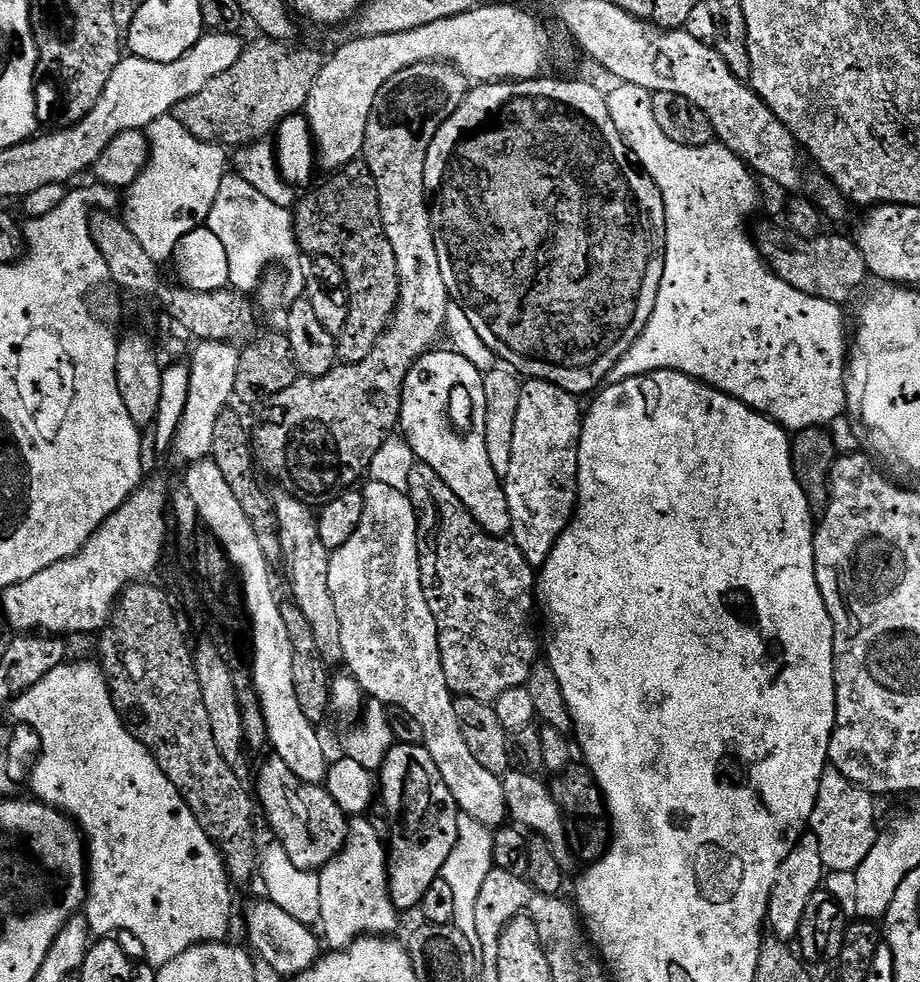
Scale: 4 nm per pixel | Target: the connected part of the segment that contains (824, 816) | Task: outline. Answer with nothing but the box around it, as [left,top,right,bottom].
[810,767,878,873]

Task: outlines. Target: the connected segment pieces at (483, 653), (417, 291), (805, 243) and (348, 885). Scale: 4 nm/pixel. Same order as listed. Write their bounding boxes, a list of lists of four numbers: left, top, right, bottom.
[[407,462,542,702],[254,60,470,506],[758,226,870,305],[319,818,401,950]]

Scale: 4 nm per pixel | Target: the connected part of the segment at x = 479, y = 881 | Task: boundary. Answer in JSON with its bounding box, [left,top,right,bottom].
[442,814,494,954]

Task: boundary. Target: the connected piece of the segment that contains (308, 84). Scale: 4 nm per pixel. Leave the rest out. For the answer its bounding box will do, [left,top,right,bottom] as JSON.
[170,38,325,150]

